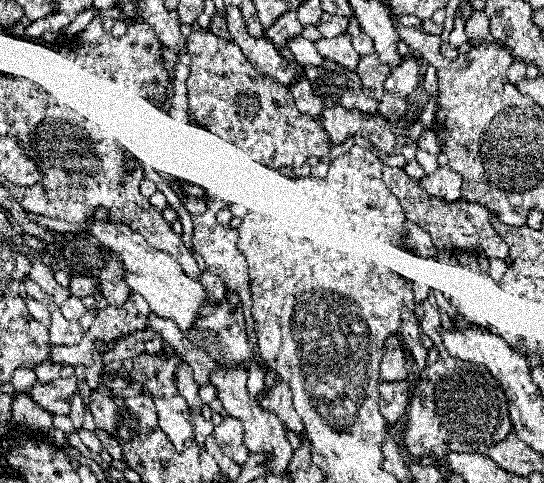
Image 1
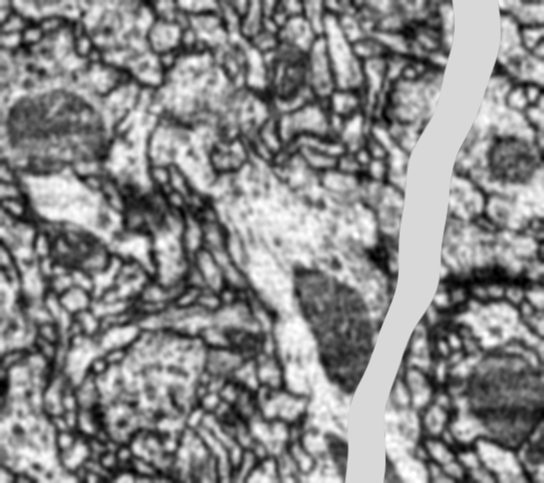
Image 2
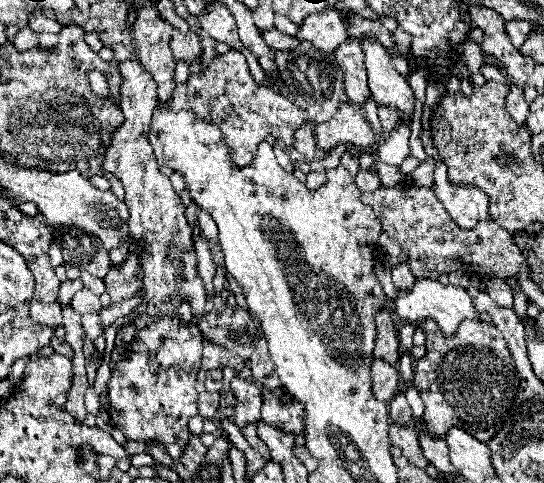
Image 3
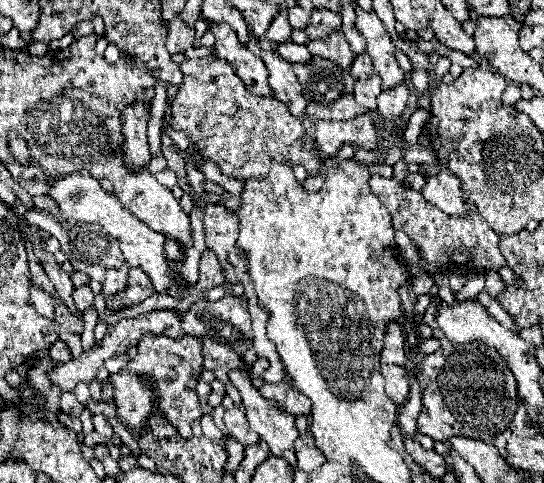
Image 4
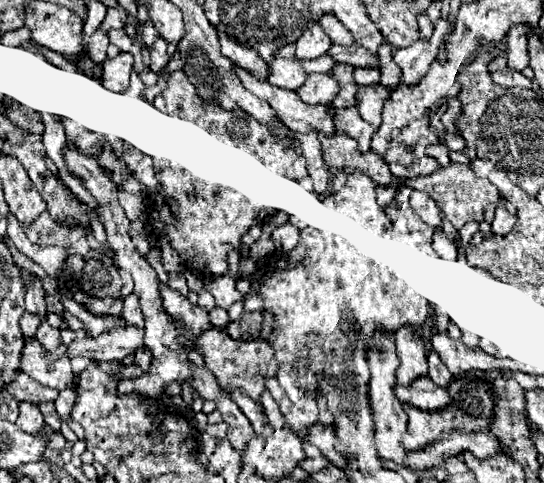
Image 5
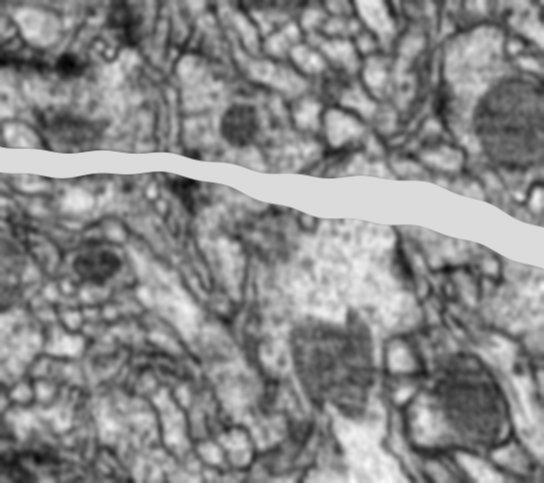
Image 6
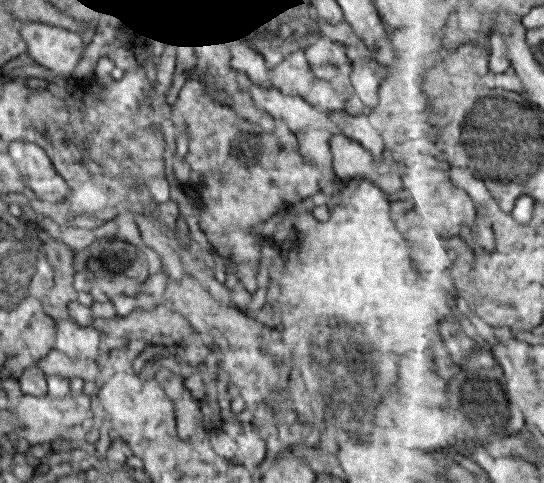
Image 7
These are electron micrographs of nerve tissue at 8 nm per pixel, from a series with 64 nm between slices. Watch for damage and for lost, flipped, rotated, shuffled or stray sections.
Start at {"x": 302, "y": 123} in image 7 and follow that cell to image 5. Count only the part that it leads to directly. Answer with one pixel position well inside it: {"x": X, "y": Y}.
{"x": 302, "y": 118}

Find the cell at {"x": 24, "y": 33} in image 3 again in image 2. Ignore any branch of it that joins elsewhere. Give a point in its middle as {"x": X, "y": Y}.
{"x": 13, "y": 40}

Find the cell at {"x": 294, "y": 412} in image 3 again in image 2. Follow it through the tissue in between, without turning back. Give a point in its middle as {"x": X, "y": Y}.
{"x": 277, "y": 405}

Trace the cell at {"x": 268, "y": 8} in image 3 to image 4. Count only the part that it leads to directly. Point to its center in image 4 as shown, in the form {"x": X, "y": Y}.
{"x": 280, "y": 33}

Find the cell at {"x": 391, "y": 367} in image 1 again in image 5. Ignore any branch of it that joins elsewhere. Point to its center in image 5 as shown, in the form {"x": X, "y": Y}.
{"x": 413, "y": 353}

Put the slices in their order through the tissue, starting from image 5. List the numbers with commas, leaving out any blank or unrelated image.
5, 7, 6, 1, 4, 2, 3

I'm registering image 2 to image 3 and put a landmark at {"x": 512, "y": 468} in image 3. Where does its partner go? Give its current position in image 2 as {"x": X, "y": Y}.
{"x": 538, "y": 474}

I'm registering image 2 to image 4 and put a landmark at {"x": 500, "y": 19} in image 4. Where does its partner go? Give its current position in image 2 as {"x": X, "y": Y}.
{"x": 509, "y": 19}

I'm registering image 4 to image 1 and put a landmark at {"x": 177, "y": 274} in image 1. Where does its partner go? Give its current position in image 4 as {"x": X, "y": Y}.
{"x": 185, "y": 256}

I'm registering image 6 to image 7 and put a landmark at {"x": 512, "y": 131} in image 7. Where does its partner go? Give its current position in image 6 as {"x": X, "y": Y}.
{"x": 527, "y": 115}

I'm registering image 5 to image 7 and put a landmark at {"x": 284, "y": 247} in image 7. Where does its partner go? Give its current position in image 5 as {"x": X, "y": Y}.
{"x": 261, "y": 258}

